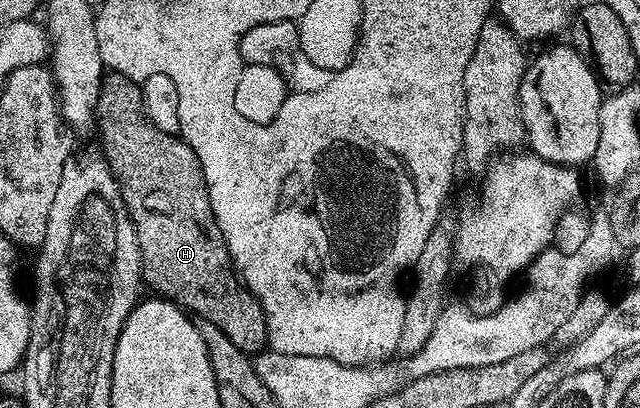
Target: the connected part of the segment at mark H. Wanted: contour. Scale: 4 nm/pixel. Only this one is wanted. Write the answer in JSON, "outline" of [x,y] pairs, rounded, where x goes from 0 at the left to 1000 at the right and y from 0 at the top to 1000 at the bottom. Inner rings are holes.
{"outline":[[[178,179],[169,181],[161,196],[161,213],[155,221],[148,257],[148,279],[145,284],[147,309],[155,309],[155,350],[161,358],[158,368],[159,387],[166,390],[170,414],[183,453],[186,471],[192,485],[192,500],[198,515],[198,529],[205,537],[205,549],[211,564],[214,581],[214,600],[217,618],[223,632],[223,694],[236,701],[244,725],[256,733],[266,733],[267,740],[280,745],[288,762],[308,777],[320,792],[339,797],[339,806],[345,806],[345,816],[352,816],[352,826],[358,826],[358,836],[364,836],[364,846],[370,846],[370,855],[388,865],[405,865],[419,848],[417,836],[417,789],[414,787],[414,767],[408,757],[398,725],[380,701],[373,669],[367,659],[366,645],[361,642],[361,623],[352,600],[352,581],[345,571],[345,561],[339,551],[339,532],[333,532],[333,502],[327,493],[327,463],[320,453],[320,424],[314,414],[314,395],[308,395],[308,375],[302,375],[302,365],[280,331],[266,331],[264,326],[252,326],[245,316],[245,306],[239,306],[239,297],[230,284],[230,270],[223,265],[223,225],[219,206],[208,194],[197,194],[192,184]]]}

